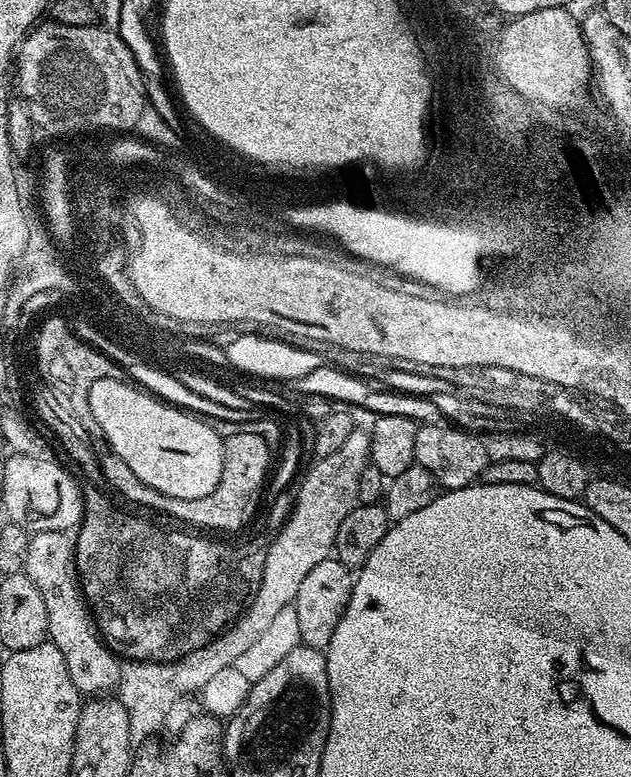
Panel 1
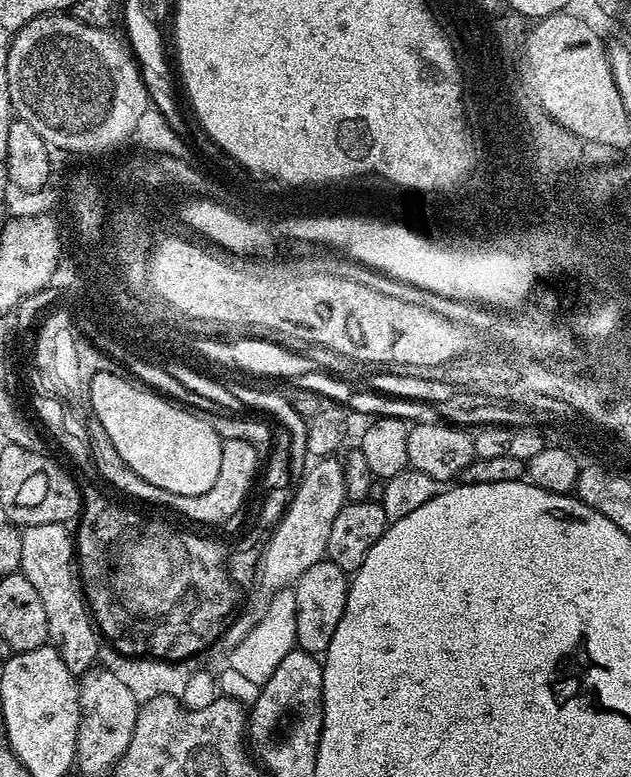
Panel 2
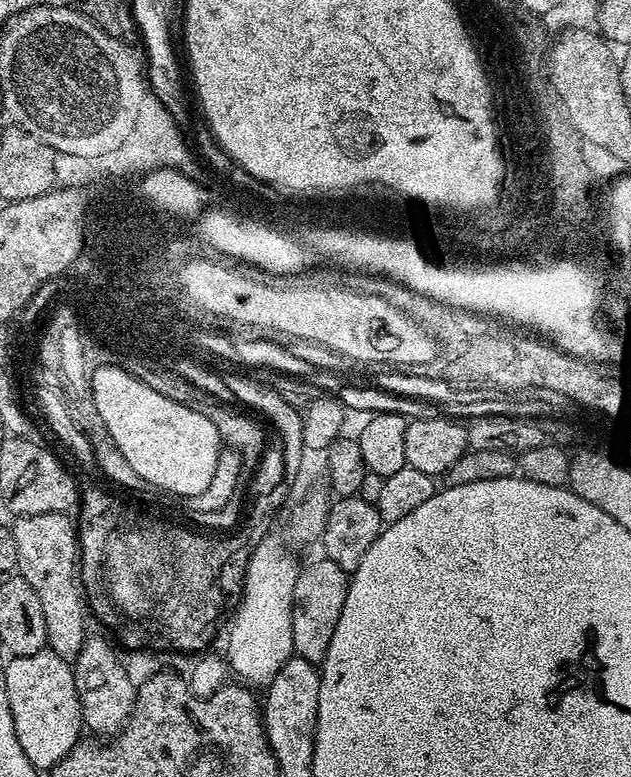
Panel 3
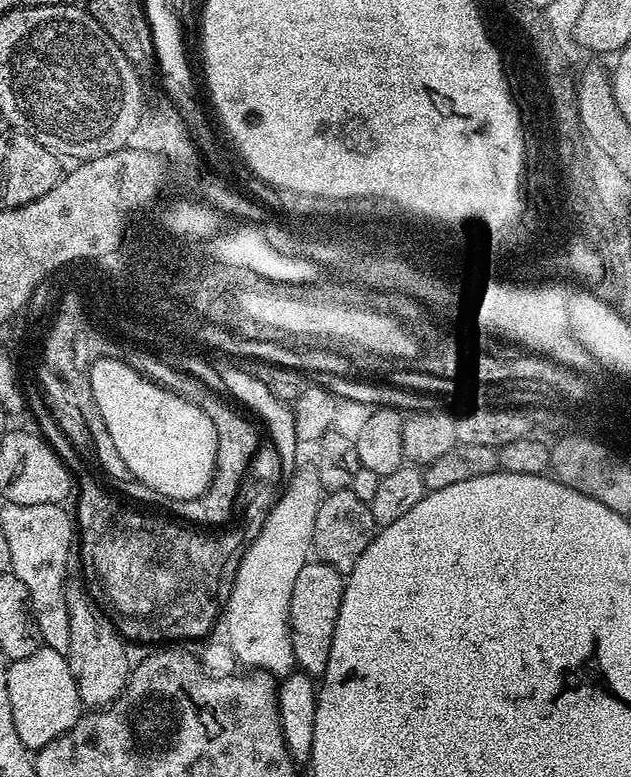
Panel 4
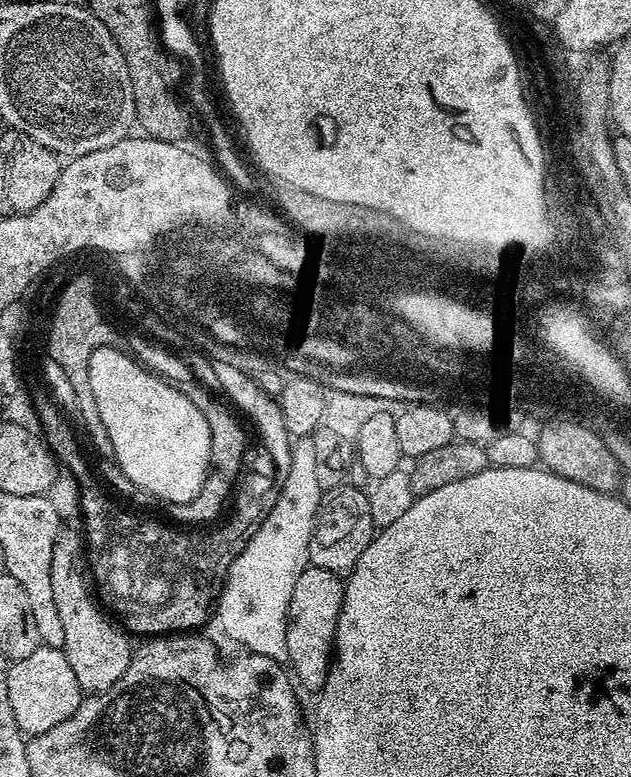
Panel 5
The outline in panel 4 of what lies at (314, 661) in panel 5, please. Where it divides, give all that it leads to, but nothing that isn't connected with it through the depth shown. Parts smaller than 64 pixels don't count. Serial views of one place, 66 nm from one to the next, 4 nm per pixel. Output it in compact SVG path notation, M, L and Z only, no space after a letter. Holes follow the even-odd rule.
M309 562L298 570L288 611L288 631L292 633L292 649L296 668L313 678L323 677L326 662L330 662L330 646L334 626L338 622L338 610L344 593L345 573L334 566Z

